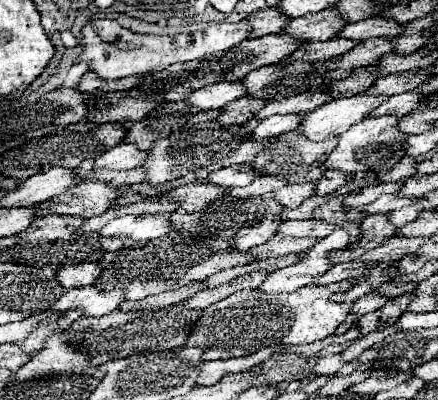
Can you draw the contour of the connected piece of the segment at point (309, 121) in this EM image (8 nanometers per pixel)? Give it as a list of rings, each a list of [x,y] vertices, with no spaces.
[[[366,93],[348,99],[328,101],[326,105],[306,113],[298,131],[310,141],[324,141],[328,137],[348,131],[350,125],[366,119],[384,101],[386,97],[368,97]]]

